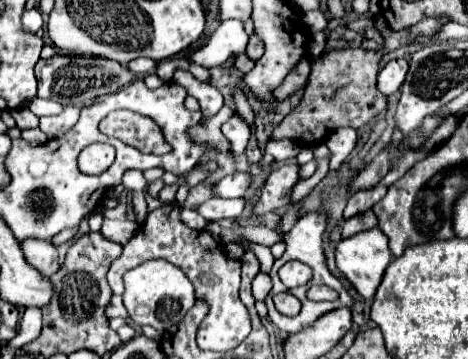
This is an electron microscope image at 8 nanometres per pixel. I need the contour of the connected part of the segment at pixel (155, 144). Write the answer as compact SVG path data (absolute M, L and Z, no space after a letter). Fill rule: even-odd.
M117 110L107 114L101 120L99 130L144 153L162 155L171 150L163 140L162 130L151 118L129 110Z

